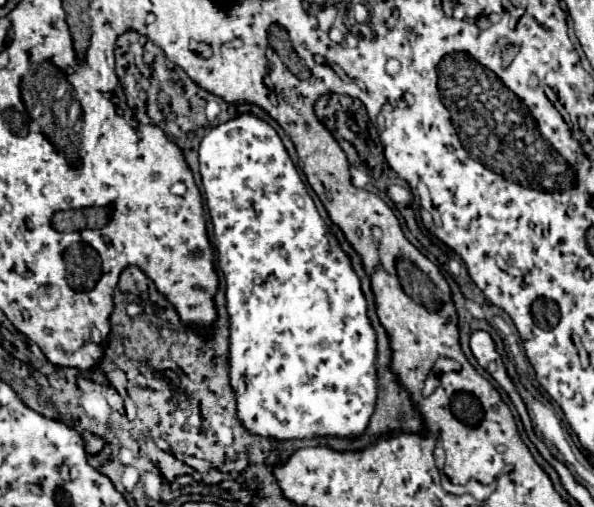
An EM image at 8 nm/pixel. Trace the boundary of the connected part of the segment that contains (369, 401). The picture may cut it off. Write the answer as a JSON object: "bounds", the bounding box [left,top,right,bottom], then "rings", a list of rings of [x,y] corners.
{"bounds":[198,113,378,441],"rings":[[[240,113],[234,119],[228,119],[206,131],[198,147],[200,177],[202,189],[208,205],[208,213],[214,225],[214,241],[218,251],[218,265],[226,281],[226,311],[230,321],[230,357],[228,357],[228,375],[230,387],[236,395],[236,415],[240,425],[250,435],[272,437],[278,441],[288,439],[312,439],[312,437],[362,437],[368,421],[376,407],[378,395],[378,371],[376,371],[376,333],[368,319],[368,303],[360,287],[360,279],[352,267],[350,257],[342,251],[338,239],[328,231],[324,219],[320,217],[306,185],[300,179],[298,169],[294,167],[280,135],[270,123],[256,117],[254,113]]]}

